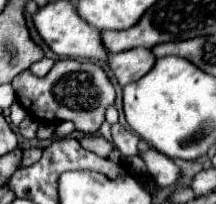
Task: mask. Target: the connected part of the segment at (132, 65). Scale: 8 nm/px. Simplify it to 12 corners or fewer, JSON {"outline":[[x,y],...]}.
{"outline":[[151,49],[111,53],[109,67],[123,87],[147,75]]}

